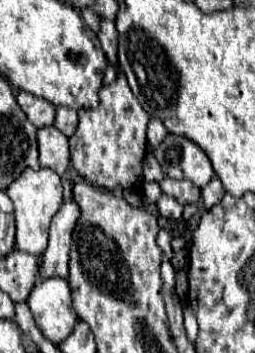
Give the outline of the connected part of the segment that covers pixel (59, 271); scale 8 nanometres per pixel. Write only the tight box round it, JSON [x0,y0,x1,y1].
[39,202,79,278]

